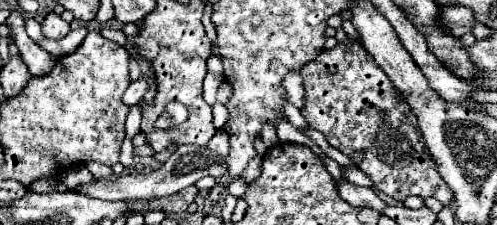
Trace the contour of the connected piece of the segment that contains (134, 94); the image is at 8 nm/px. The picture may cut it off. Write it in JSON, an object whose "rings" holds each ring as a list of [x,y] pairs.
{"rings":[[[145,76],[135,80],[135,82],[131,82],[131,86],[127,88],[127,94],[123,96],[123,102],[127,102],[127,106],[137,104],[145,96],[147,88],[149,88],[149,78],[145,78]]]}

